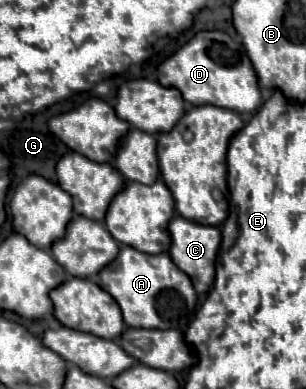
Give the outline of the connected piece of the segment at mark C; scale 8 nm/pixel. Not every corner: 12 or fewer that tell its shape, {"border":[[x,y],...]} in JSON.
{"border":[[182,216],[170,256],[198,294],[214,284],[220,230]]}

